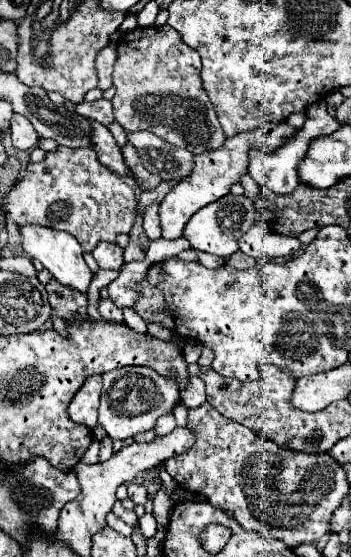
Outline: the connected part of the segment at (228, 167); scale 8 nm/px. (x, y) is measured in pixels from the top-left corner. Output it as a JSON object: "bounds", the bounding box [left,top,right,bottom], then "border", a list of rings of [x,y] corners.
{"bounds":[160,122,298,240],"border":[[[268,122],[256,130],[244,132],[244,134],[236,134],[232,138],[228,138],[218,150],[208,150],[202,152],[198,156],[194,156],[194,168],[192,172],[182,178],[162,200],[160,204],[160,226],[162,226],[162,236],[168,240],[176,240],[182,236],[182,230],[186,226],[186,222],[190,220],[190,216],[194,212],[198,212],[200,208],[208,206],[210,202],[220,200],[222,196],[226,196],[230,192],[230,186],[240,182],[240,178],[248,172],[248,152],[250,148],[258,148],[262,152],[274,152],[278,150],[286,140],[290,140],[294,134],[298,132],[298,128],[290,126],[288,122]]]}

